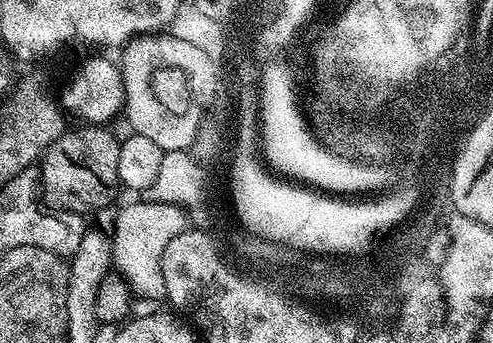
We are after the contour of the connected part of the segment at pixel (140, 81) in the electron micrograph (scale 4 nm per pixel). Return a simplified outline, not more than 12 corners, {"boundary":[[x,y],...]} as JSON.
{"boundary":[[182,36],[121,49],[126,116],[163,153],[189,149],[214,56]]}

